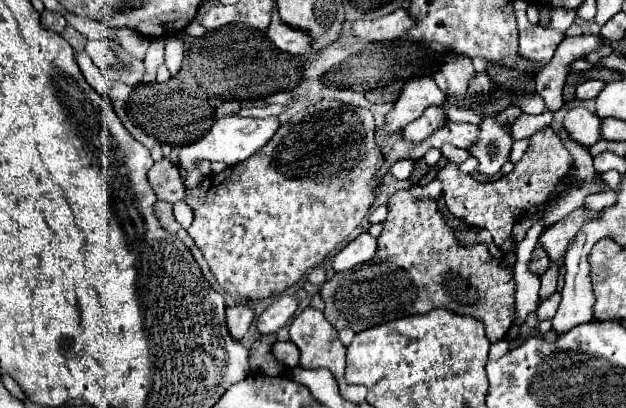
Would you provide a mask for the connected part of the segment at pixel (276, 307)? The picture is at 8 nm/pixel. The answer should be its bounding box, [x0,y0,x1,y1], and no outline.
[257,295,297,335]

